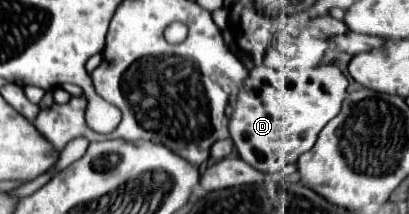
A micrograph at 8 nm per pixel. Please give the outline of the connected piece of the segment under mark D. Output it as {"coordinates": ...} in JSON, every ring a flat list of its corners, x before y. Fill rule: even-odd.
{"coordinates":[[256,65,244,79,230,117,230,137,240,159,264,175,280,173,284,165,296,163,302,153,314,147,324,125,340,113,346,87,348,79,334,65,290,71,288,77,280,77,276,69,266,65]]}

